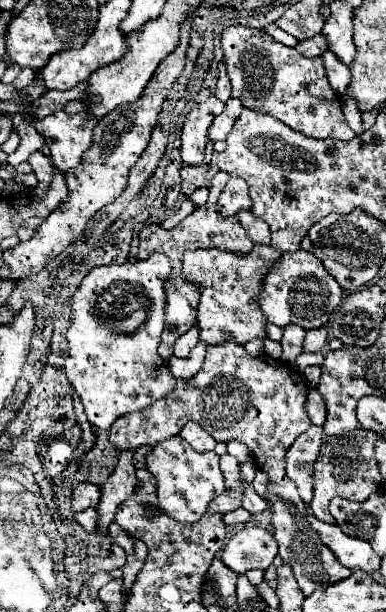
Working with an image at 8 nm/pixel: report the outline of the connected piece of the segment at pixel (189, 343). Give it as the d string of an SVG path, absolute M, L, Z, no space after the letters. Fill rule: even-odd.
M194 325L190 331L186 331L186 333L174 343L174 355L176 355L176 357L188 357L190 349L198 343L198 339L200 339L200 327Z

